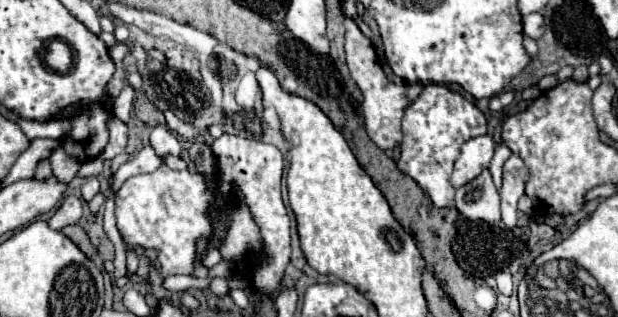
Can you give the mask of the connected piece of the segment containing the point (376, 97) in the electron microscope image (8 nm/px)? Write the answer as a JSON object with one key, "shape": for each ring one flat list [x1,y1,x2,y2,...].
{"shape":[[345,20,345,28,347,28,347,34,345,34,345,54,347,54,347,68,349,68,349,74,351,78,355,80,355,84,359,86,361,94,363,94,363,100,365,100,365,112,363,112,363,118,365,118,365,128,367,128,367,134,369,138,383,150,389,150,389,148,395,148,403,134,401,134,401,118,403,118,403,112,405,108,419,96,421,92,421,86,417,84,407,84,407,86,397,86,393,82,387,80,385,72,381,70,379,62,377,62,377,56,375,56,375,50,373,50,373,44,371,40,357,28,357,24,353,20]]}

